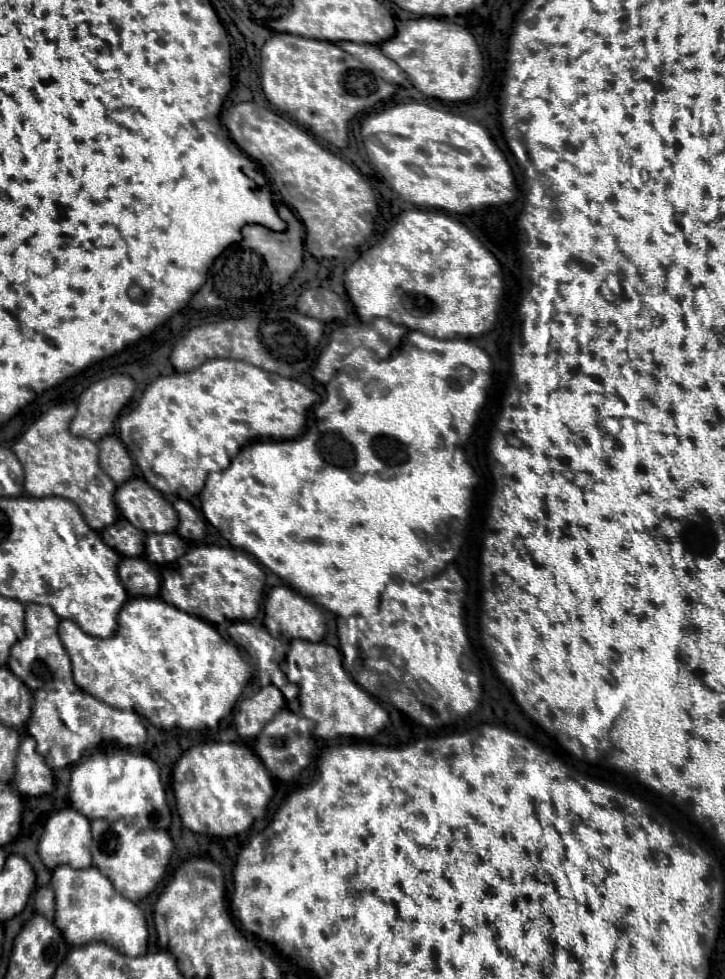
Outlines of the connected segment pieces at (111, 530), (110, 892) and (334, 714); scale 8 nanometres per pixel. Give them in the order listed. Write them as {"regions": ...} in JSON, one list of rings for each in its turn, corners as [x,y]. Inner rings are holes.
{"regions":[[[[118,519],[114,525],[106,527],[100,537],[106,545],[110,545],[114,551],[126,557],[140,557],[144,553],[144,539],[146,533],[130,525],[126,519]]],[[[66,865],[52,871],[52,887],[56,895],[56,919],[54,925],[62,931],[68,945],[78,947],[92,941],[102,941],[120,953],[130,957],[146,953],[148,929],[144,913],[130,899],[122,897],[98,869],[88,867],[82,871],[70,869]]],[[[294,639],[290,643],[290,653],[287,653],[281,668],[286,674],[288,680],[300,687],[299,703],[300,713],[304,717],[310,717],[316,723],[314,735],[322,737],[322,739],[334,739],[338,735],[348,735],[348,737],[374,737],[378,731],[382,731],[382,727],[388,723],[388,713],[384,707],[378,705],[378,701],[374,701],[360,685],[356,685],[348,673],[342,667],[342,655],[336,647],[328,645],[328,643],[308,643],[308,641],[298,641]]]]}

